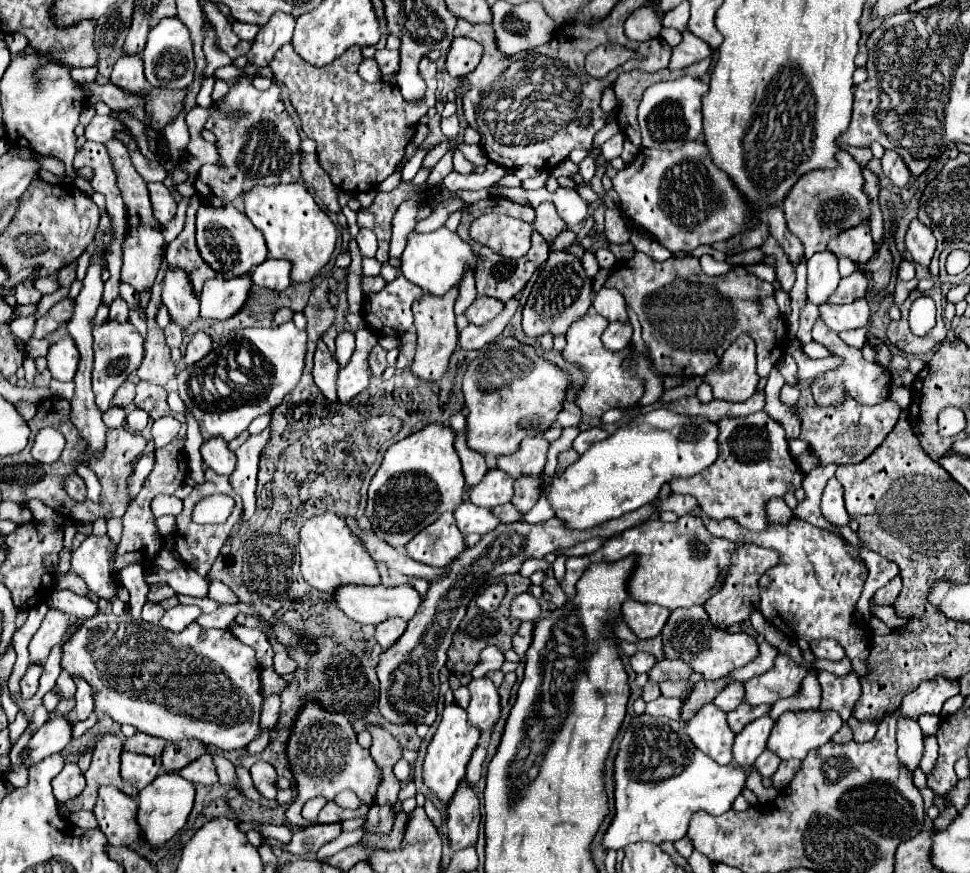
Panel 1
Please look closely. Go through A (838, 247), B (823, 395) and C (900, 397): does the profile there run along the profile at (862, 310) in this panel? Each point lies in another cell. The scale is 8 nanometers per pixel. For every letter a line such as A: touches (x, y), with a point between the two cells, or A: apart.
A: apart
B: touches (827, 325)
C: apart

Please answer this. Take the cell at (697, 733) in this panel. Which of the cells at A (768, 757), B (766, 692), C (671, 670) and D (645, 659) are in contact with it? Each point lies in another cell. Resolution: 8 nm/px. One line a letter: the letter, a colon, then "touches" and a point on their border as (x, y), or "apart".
A: apart
B: apart
C: apart
D: apart

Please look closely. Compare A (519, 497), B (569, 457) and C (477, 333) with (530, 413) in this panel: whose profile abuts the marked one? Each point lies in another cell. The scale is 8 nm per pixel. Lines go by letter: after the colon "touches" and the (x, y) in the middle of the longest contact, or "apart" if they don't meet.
A: apart
B: apart
C: touches (490, 343)

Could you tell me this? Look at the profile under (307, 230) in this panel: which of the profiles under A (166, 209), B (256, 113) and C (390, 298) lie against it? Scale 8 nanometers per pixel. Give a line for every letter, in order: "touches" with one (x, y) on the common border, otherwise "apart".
A: apart
B: touches (272, 185)
C: apart

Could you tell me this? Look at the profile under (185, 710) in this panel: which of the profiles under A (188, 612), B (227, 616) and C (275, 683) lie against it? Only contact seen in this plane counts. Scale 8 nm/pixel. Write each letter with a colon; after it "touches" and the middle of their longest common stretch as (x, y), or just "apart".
A: touches (172, 630)
B: touches (209, 628)
C: touches (260, 684)

